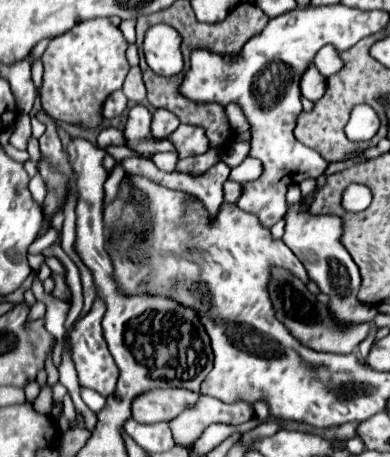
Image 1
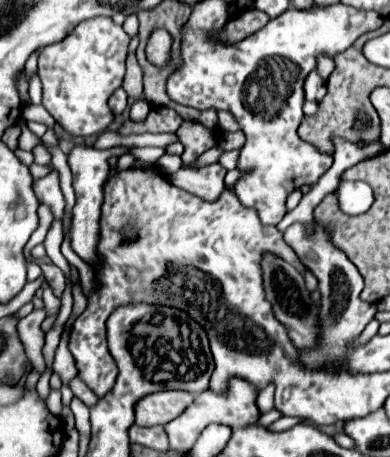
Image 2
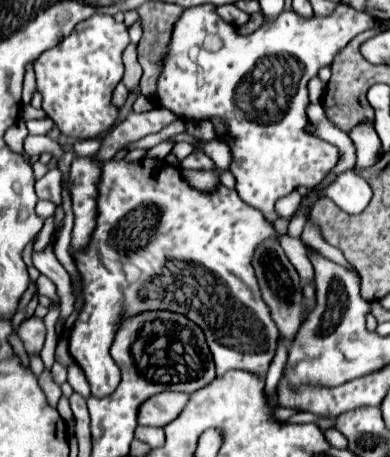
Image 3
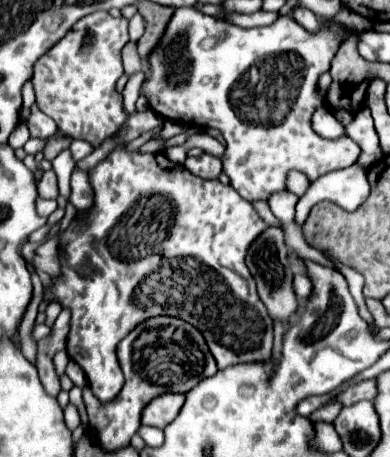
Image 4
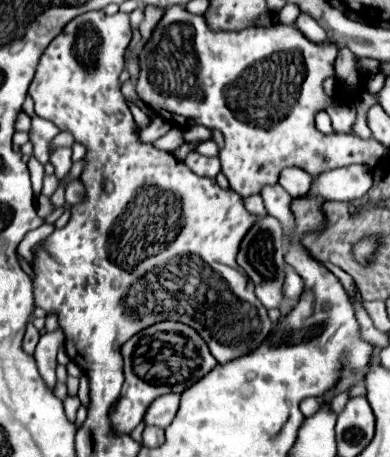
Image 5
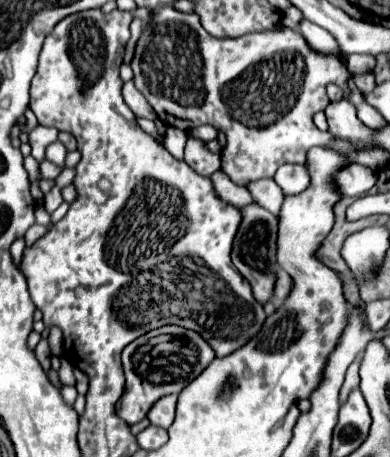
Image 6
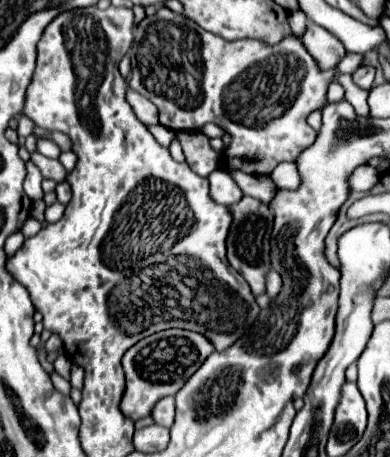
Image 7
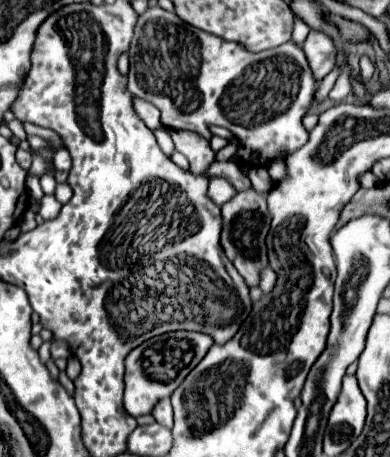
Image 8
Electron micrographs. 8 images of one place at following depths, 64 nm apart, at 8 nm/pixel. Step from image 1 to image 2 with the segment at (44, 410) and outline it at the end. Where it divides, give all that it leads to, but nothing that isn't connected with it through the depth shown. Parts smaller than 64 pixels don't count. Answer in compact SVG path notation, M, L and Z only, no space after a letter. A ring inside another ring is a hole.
M46 367L44 374L40 376L36 386L38 396L42 398L42 402L46 402L48 394L50 394L50 384L48 384L48 380L50 380L51 374L52 374L52 369Z

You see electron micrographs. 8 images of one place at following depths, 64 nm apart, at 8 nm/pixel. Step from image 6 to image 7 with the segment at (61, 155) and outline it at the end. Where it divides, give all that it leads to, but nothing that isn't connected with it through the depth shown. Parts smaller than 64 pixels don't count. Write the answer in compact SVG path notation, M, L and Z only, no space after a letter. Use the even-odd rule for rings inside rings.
M40 140L38 142L38 152L48 156L48 158L56 158L58 160L58 154L62 152L60 146L54 142L54 140Z

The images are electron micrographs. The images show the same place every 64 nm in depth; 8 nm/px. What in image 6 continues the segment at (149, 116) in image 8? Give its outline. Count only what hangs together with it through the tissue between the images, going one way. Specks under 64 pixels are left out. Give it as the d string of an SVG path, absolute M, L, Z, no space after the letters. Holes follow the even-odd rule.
M124 82L122 96L124 96L124 102L130 106L130 110L132 110L136 116L148 118L148 102L146 102L146 98L136 90L136 86L134 86L132 82Z

